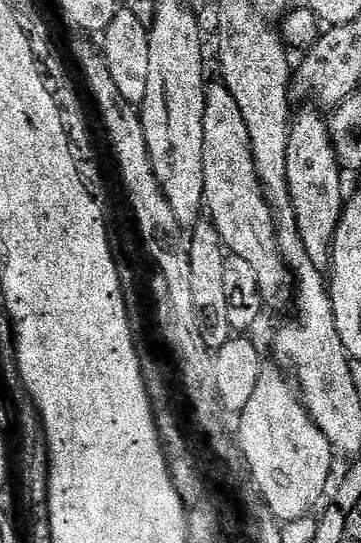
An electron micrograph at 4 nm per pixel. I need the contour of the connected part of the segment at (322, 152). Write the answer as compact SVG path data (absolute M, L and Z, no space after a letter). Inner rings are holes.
M317 106L306 107L293 116L288 137L288 193L292 197L292 209L296 213L296 229L304 250L312 259L312 265L326 269L334 252L336 229L340 225L344 194L342 175L344 168L338 163L336 149L332 145L327 116Z

